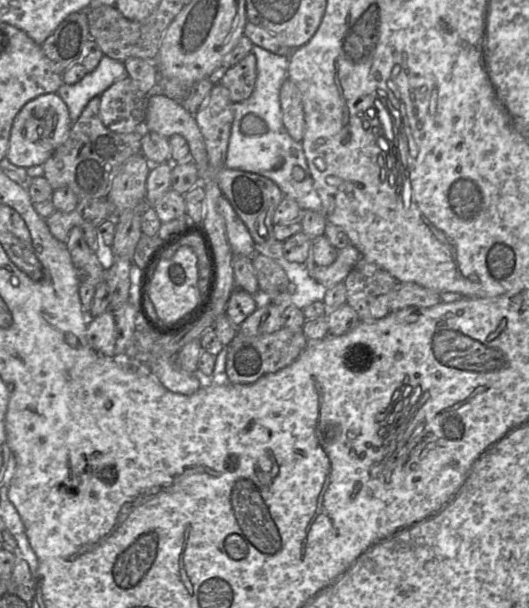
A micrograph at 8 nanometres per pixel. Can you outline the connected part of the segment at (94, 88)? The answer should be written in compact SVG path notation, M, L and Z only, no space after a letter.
M103 55L94 71L76 84L62 84L56 94L66 104L74 123L92 98L99 97L112 84L125 78L128 78L128 72L124 63Z

